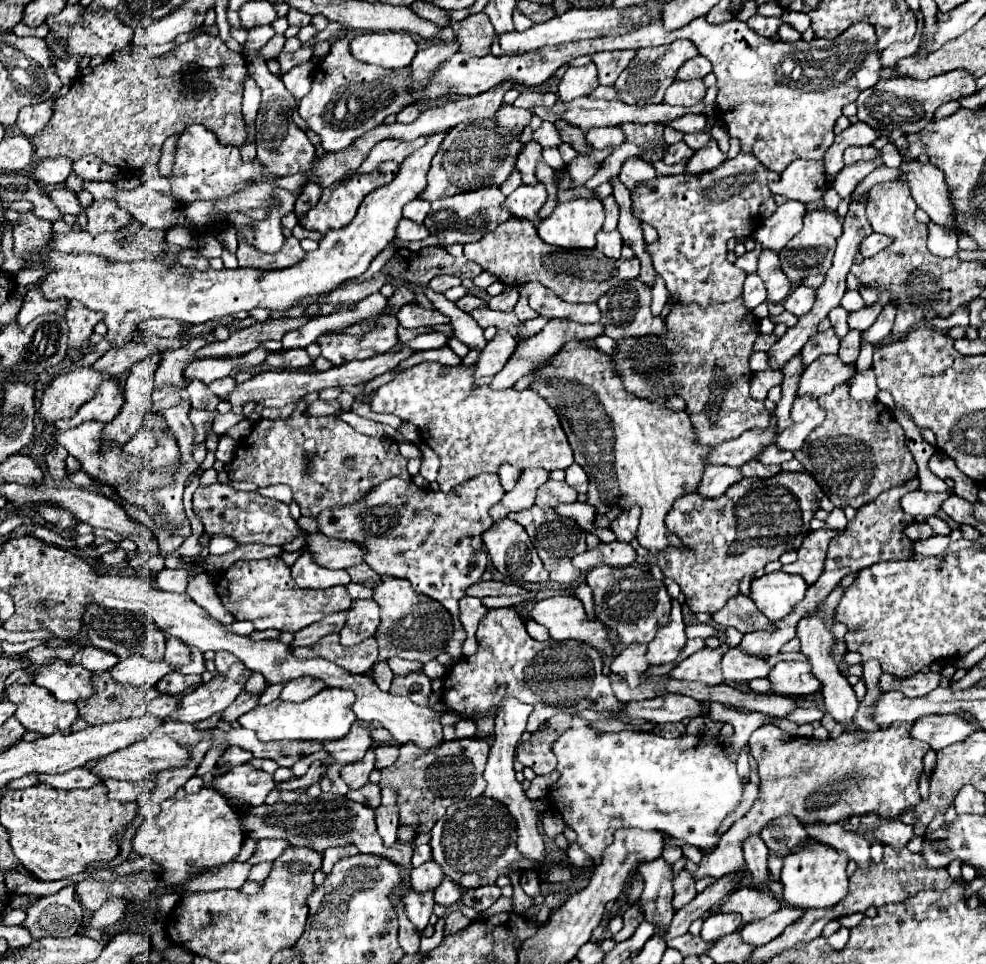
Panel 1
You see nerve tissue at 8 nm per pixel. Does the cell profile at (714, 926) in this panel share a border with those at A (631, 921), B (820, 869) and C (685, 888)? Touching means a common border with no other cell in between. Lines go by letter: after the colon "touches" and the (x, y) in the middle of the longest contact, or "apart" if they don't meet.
A: apart
B: apart
C: apart

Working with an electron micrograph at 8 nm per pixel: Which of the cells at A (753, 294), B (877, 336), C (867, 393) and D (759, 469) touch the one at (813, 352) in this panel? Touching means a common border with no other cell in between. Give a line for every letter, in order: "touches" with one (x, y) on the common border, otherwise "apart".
A: apart
B: apart
C: apart
D: apart

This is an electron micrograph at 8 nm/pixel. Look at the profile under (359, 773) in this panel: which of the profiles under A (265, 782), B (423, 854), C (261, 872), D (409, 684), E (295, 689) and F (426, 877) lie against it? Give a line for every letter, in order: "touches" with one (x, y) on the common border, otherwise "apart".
A: apart
B: apart
C: apart
D: apart
E: apart
F: apart

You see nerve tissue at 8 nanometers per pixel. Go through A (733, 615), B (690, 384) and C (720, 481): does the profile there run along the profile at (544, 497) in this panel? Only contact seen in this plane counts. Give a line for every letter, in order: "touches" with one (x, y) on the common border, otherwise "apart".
A: apart
B: apart
C: apart

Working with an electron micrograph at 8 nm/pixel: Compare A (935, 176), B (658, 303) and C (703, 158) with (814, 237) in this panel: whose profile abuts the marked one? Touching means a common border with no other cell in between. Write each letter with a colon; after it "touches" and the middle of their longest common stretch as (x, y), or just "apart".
A: apart
B: apart
C: apart

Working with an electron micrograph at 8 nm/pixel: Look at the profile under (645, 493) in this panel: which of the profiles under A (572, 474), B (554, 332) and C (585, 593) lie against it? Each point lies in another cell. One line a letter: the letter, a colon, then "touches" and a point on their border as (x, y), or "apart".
A: touches (585, 473)
B: touches (559, 349)
C: apart

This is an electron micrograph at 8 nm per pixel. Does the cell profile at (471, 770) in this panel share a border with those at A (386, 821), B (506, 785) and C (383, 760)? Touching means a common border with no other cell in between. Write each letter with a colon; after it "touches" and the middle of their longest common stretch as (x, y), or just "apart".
A: touches (396, 800)
B: touches (484, 768)
C: touches (394, 761)

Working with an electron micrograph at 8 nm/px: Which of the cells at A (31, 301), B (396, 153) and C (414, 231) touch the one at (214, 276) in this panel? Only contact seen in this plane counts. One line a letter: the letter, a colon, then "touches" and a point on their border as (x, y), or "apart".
A: touches (51, 299)
B: touches (415, 150)
C: touches (397, 226)

